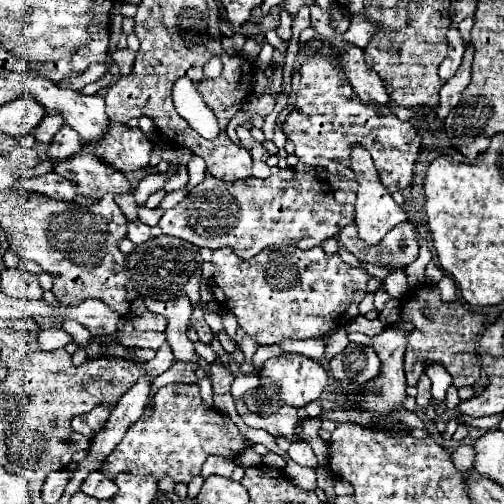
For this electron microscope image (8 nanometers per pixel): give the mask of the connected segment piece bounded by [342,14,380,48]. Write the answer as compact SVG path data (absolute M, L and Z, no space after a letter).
M356 14L352 16L352 22L350 22L350 28L342 34L342 40L350 46L358 46L358 48L366 48L366 44L374 38L374 34L378 32L380 28L372 22L368 22L364 16Z

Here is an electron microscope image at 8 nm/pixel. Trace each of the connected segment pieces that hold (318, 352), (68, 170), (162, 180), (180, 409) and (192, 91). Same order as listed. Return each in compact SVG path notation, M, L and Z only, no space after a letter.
M314 338L314 340L284 340L278 344L280 348L284 348L286 352L298 352L298 354L304 354L312 360L322 360L324 358L324 338Z
M76 154L68 160L54 162L54 172L76 182L78 196L92 200L100 200L104 194L126 194L132 190L122 172L100 162L92 154Z
M169 166L167 172L164 174L148 174L148 176L144 176L140 180L140 184L136 186L136 190L134 190L136 206L144 206L146 200L148 200L148 196L154 194L154 192L158 192L158 190L162 190L164 184L166 184L166 180L171 178L175 173L175 167Z
M198 382L192 384L168 384L160 388L150 400L152 414L142 414L126 432L122 442L114 448L114 452L106 458L100 472L108 478L114 478L120 472L154 476L162 480L170 476L174 484L188 484L194 476L200 474L202 464L208 456L224 456L236 458L246 450L250 440L240 434L238 426L214 406L204 404L200 396Z
M180 78L174 84L174 106L178 114L194 128L202 138L214 140L218 138L218 122L214 112L206 106L206 102L198 96L196 88L188 78Z

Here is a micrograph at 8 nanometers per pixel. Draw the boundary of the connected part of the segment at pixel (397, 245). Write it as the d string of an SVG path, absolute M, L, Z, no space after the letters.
M402 222L400 226L392 228L376 246L368 246L364 240L360 240L356 234L356 226L348 224L338 232L338 242L360 262L370 262L376 266L392 264L396 270L406 268L418 256L416 226L412 222Z

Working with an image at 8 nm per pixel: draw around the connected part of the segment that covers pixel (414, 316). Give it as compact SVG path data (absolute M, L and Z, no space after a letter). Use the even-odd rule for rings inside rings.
M422 286L418 292L408 296L406 308L404 308L406 318L414 324L414 330L408 334L408 348L406 348L406 360L404 360L404 370L406 370L406 382L408 386L416 386L418 378L426 370L426 362L442 362L448 370L448 374L454 380L456 388L462 386L472 386L480 380L480 356L478 356L478 340L482 334L482 328L486 324L486 318L478 312L472 312L466 304L458 302L442 302L440 300L440 290L436 286ZM422 308L430 308L432 318L424 318Z

